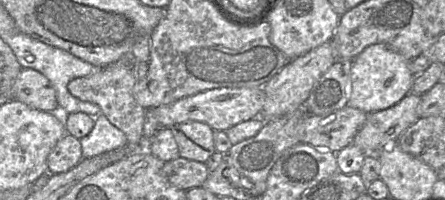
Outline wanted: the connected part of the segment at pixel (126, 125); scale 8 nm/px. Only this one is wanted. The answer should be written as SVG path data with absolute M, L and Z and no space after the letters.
M130 52L115 63L101 68L96 73L85 77L77 77L68 84L68 90L73 96L98 105L101 113L126 135L128 146L133 148L138 148L145 140L143 126L146 113L146 109L136 102L132 94L133 87L137 82L134 75L136 62Z

